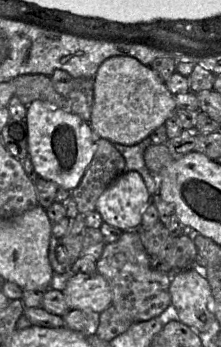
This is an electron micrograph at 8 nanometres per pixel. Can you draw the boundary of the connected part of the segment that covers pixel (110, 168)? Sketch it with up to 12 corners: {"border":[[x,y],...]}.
{"border":[[96,138],[93,158],[71,197],[79,213],[125,171],[113,143]]}

